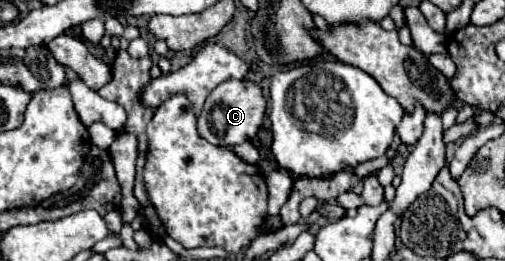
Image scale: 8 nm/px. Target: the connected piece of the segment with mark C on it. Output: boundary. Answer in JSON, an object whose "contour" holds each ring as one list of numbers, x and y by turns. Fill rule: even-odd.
{"contour":[[242,79,242,81,224,81,216,89,210,91,206,97,202,115,198,119,198,131,204,139,208,139,214,145,240,145,256,135,264,121,266,113,266,99,262,87,256,83]]}

